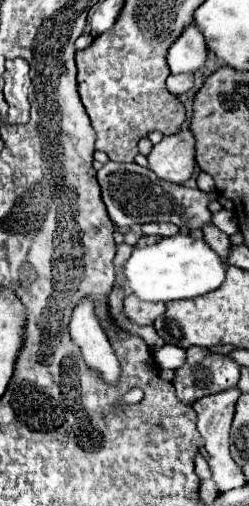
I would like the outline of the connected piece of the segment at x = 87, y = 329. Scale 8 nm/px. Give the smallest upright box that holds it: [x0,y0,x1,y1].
[70,299,120,383]

